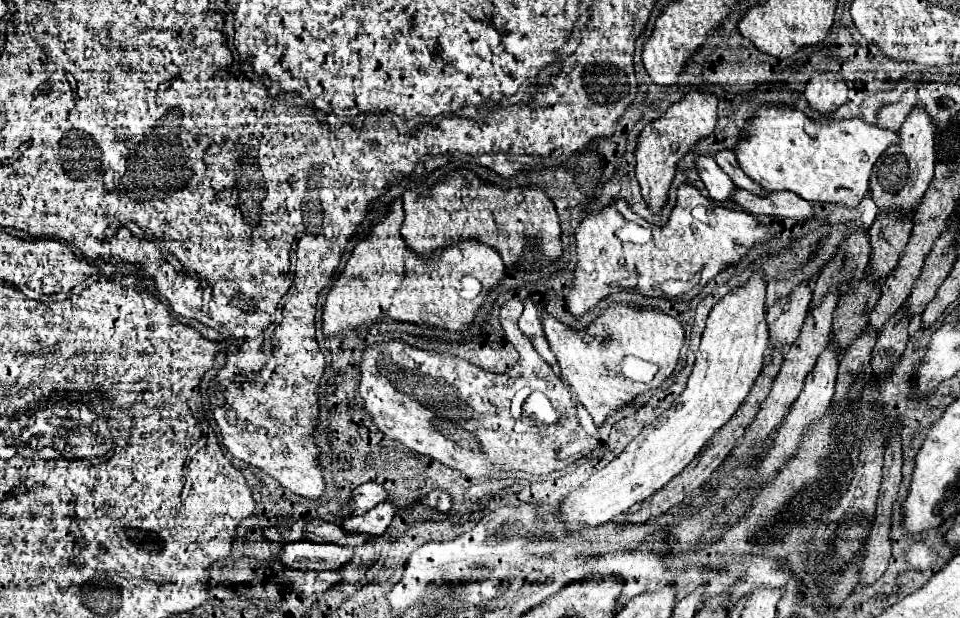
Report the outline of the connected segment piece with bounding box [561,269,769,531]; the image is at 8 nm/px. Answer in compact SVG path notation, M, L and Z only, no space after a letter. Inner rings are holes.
M757 269L745 285L731 289L713 305L685 391L675 399L671 409L645 427L617 459L591 475L579 489L563 499L561 513L565 517L567 531L579 531L581 527L611 521L633 503L659 491L679 475L713 437L713 433L731 419L763 369L763 355L769 345L765 301L767 289L763 269Z

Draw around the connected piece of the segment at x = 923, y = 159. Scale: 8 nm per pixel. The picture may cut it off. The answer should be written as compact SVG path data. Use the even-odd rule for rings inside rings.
M913 107L913 111L903 121L901 129L897 131L899 143L887 147L887 151L877 159L873 173L871 173L871 193L875 203L879 203L879 211L891 211L891 207L909 207L909 201L913 201L913 207L921 203L921 197L927 189L927 185L933 179L933 167L935 167L935 131L937 123L923 107Z

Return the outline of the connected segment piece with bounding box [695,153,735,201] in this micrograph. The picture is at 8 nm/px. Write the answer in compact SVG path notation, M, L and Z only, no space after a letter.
M699 153L695 159L695 167L697 167L701 181L705 183L707 191L709 191L709 197L715 201L727 201L729 193L735 189L735 185L725 175L725 171L721 171L721 167L717 167L715 159Z

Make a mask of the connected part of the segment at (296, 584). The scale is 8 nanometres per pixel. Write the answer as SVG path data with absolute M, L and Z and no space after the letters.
M285 571L285 579L289 581L289 591L295 593L321 593L341 581L335 571Z

